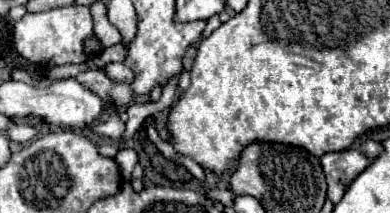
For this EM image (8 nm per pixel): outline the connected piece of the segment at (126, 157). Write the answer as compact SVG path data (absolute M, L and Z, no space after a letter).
M120 150L120 152L116 154L116 162L118 162L118 166L120 166L122 176L128 180L130 174L132 174L132 168L134 168L136 162L138 162L138 158L136 158L136 152L134 152L134 150Z

